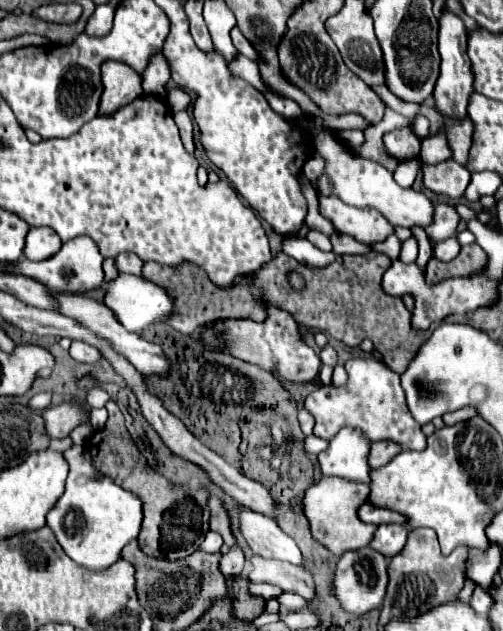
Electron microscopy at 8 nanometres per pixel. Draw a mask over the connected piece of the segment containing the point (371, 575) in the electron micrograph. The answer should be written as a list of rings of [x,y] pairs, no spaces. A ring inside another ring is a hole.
[[[368,547],[344,553],[336,563],[334,579],[332,579],[334,597],[340,603],[340,607],[350,615],[364,615],[364,613],[380,607],[384,601],[386,583],[388,583],[386,567],[388,567],[388,561],[384,557],[380,557],[380,553],[372,553],[372,549],[368,549]]]

